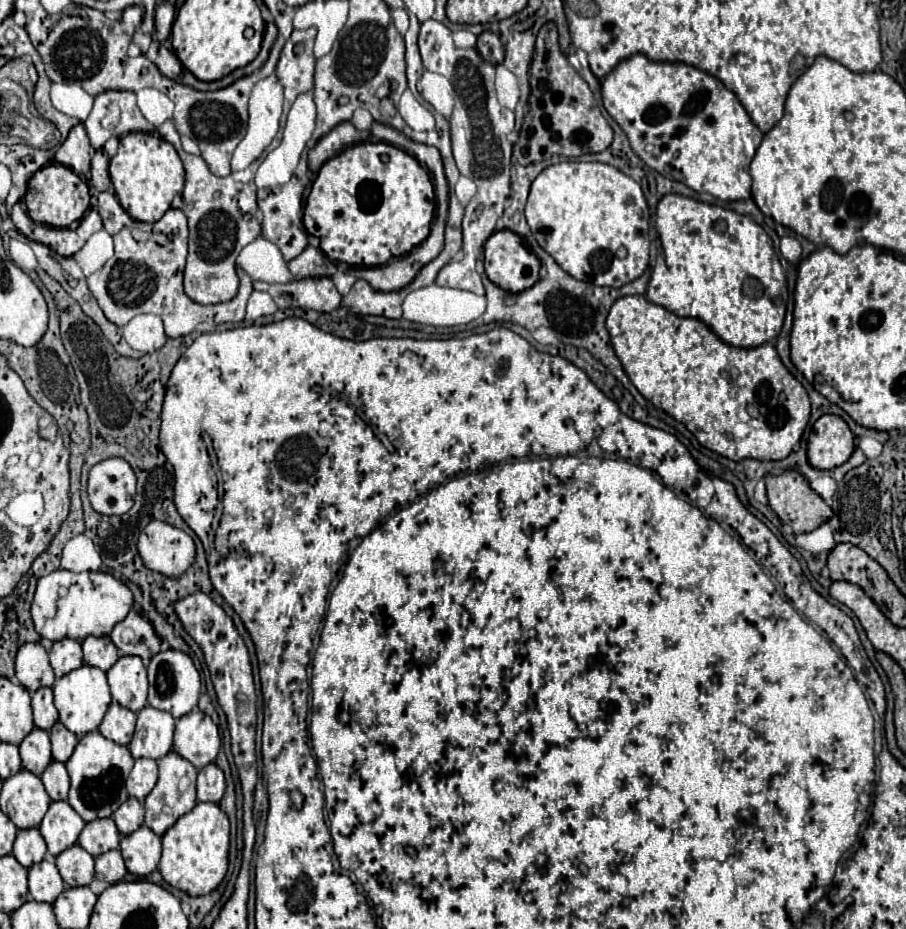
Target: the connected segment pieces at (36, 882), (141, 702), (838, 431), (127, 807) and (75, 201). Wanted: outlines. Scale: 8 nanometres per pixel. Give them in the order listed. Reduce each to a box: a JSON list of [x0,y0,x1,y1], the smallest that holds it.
[[28,860,64,902],[106,656,146,712],[808,414,854,470],[112,798,144,836],[24,164,90,228]]

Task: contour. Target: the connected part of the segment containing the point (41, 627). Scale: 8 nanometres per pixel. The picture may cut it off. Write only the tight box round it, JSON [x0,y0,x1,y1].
[32,570,132,642]

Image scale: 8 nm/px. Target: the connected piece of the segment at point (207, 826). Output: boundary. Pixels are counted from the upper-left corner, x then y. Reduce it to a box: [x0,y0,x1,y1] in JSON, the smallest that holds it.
[158,802,228,896]

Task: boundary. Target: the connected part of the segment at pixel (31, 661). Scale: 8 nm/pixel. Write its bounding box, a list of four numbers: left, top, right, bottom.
[16,642,54,692]

